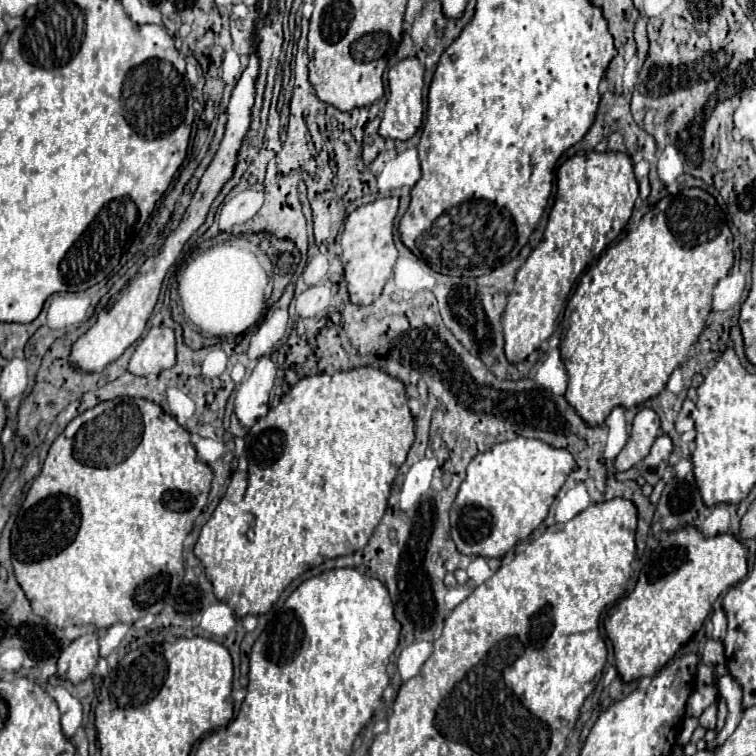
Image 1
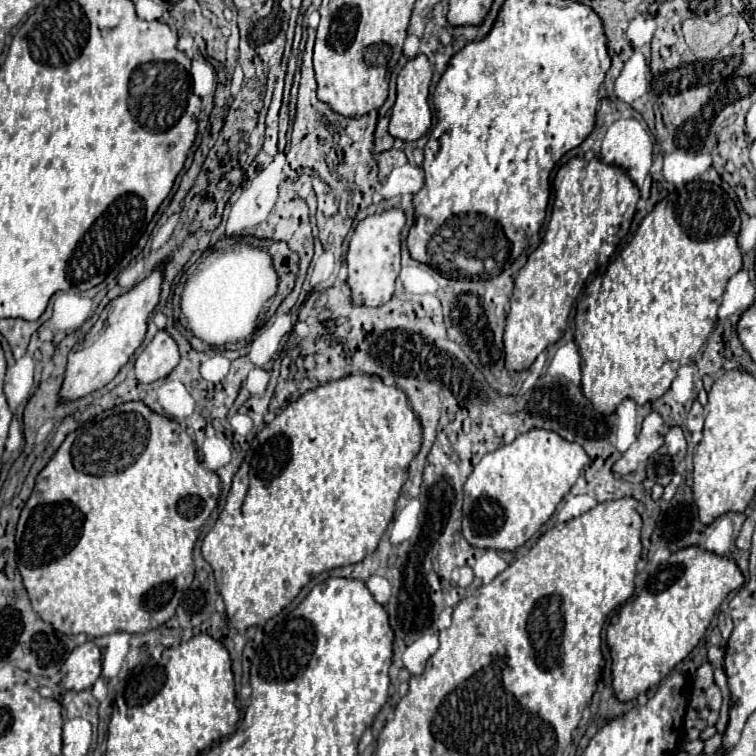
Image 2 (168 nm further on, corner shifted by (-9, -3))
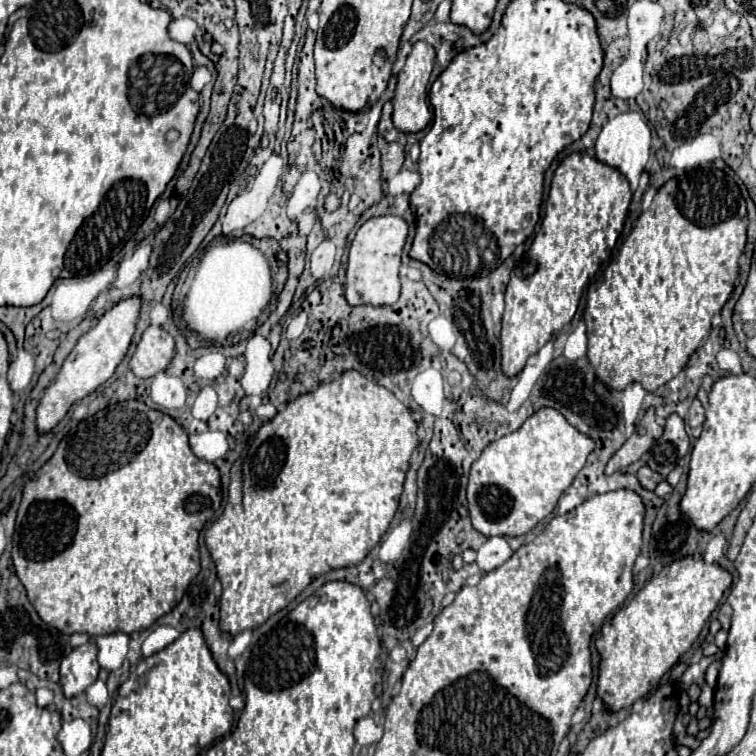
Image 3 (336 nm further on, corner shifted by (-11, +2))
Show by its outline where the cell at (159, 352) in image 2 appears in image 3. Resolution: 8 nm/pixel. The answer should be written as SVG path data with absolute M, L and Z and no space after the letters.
M149 326L143 332L141 342L137 344L137 350L129 366L137 378L151 378L169 366L173 354L175 354L173 336L159 326Z

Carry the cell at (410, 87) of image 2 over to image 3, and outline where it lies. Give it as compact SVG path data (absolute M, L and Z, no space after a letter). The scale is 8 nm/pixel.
M415 42L413 52L407 56L403 70L397 76L397 90L393 98L393 124L401 132L419 132L431 122L431 110L427 104L427 84L435 64L435 50L427 42Z

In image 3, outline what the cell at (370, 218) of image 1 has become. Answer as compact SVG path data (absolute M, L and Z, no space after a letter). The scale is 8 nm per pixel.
M373 216L357 230L351 248L345 278L345 298L351 306L395 304L399 298L401 250L407 240L407 222L401 216Z

